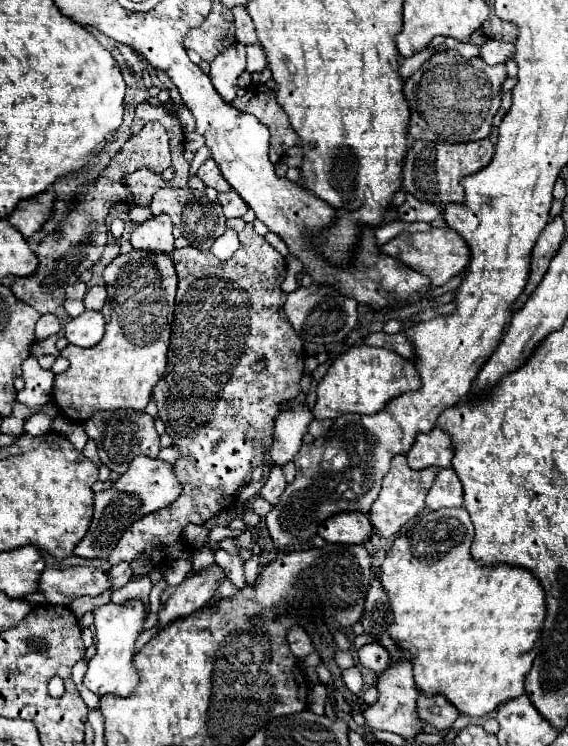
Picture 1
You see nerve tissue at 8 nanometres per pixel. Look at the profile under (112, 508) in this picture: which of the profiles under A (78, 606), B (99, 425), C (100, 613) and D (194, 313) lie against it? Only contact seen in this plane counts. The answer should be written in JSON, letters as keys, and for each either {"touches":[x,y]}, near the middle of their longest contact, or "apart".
{"A":"apart","B":{"touches":[135,458]},"C":"apart","D":{"touches":[152,512]}}

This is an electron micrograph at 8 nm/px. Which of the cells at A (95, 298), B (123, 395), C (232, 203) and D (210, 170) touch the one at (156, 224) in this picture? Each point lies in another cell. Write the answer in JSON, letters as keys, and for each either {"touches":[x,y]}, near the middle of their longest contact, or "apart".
{"A":"apart","B":{"touches":[151,251]},"C":"apart","D":"apart"}

